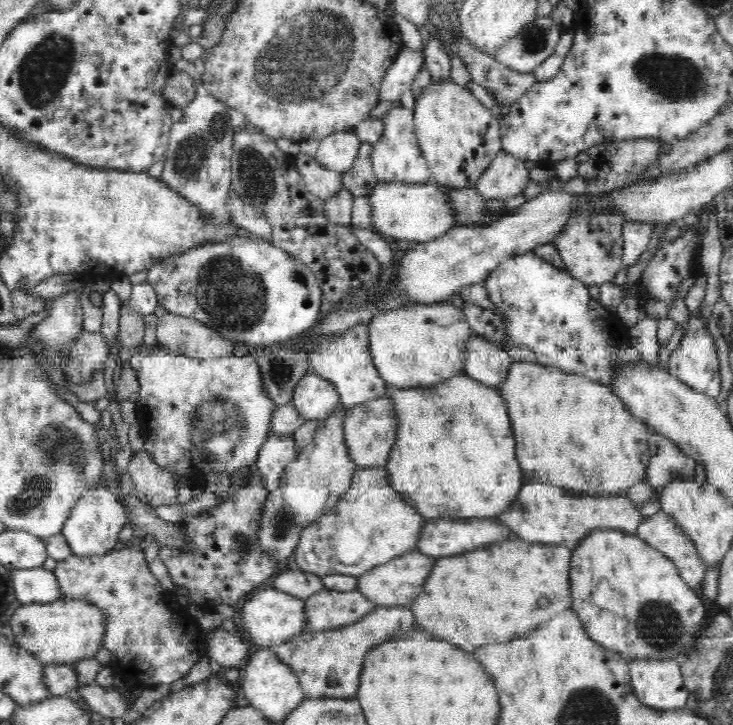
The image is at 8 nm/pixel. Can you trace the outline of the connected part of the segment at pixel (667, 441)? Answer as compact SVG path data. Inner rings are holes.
M652 433L648 438L651 452L651 464L648 465L647 482L660 490L674 473L693 478L698 464L695 458L682 452L675 440Z

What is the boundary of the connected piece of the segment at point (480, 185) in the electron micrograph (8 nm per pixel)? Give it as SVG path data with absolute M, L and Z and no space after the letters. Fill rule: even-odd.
M502 150L479 178L475 189L487 199L506 199L522 194L528 184L530 170L526 168L526 162Z

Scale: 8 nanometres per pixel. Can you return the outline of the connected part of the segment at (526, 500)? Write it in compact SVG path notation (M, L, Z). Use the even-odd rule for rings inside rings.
M532 480L521 488L518 500L506 514L498 516L500 522L508 522L508 526L513 528L515 534L520 534L520 538L528 542L546 542L546 544L558 542L575 549L580 540L592 534L592 530L612 529L636 535L639 526L647 519L647 516L642 514L642 505L624 496L576 498L576 496L566 496L564 490L557 486L544 486L542 483L536 484L536 481L530 484L530 482Z

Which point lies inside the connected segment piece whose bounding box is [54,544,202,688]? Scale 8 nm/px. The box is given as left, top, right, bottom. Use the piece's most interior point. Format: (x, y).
(150, 642)

